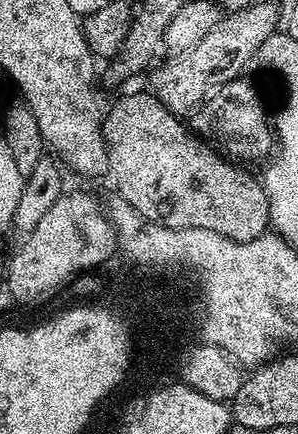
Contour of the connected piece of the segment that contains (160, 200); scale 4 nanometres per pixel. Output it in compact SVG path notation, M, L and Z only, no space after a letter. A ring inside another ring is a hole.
M153 93L146 94L126 94L122 99L115 101L110 110L105 113L102 121L103 139L106 141L107 158L110 161L109 173L114 174L114 182L118 185L117 193L125 200L129 206L136 208L136 212L141 218L147 222L154 222L160 226L172 227L174 230L183 230L184 228L208 228L214 232L219 232L222 236L228 236L229 239L247 242L248 240L258 238L258 235L267 231L270 224L270 209L268 208L268 196L266 189L262 186L261 181L257 177L254 178L249 174L249 169L243 168L241 165L235 164L231 159L221 155L213 146L207 144L199 135L188 129L179 115L174 114L168 108L164 108L164 104L160 99L154 97ZM240 222L255 222L254 230L246 230L240 233Z

